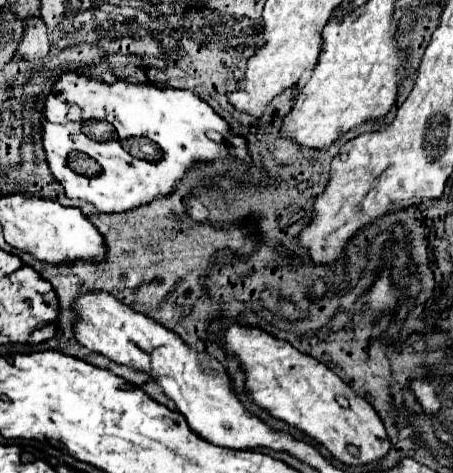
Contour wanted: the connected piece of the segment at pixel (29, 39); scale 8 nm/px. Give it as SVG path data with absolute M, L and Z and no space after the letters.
M31 17L31 21L27 21L23 41L19 43L19 55L27 63L43 61L49 55L47 29L41 17Z

